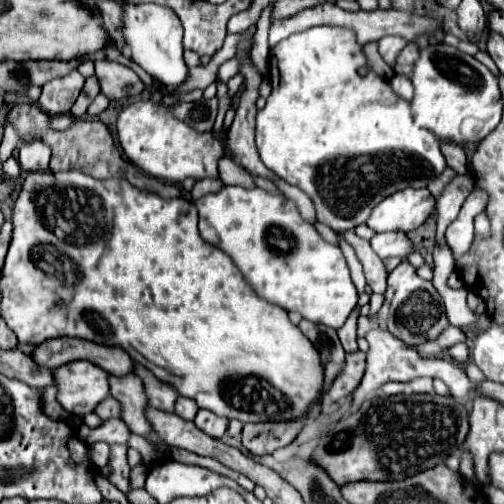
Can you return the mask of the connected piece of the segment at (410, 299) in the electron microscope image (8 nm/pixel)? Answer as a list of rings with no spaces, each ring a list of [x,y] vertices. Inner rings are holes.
[[[401,262],[389,274],[389,286],[384,296],[383,305],[375,317],[359,316],[357,320],[358,337],[365,337],[369,330],[380,328],[401,338],[405,344],[421,344],[425,340],[437,340],[439,334],[449,326],[441,296],[437,294],[431,282],[417,276],[415,268],[409,262]]]

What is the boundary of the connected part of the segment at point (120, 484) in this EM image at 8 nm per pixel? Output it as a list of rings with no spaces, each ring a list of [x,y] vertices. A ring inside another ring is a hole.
[[[111,446],[109,452],[109,462],[107,466],[111,468],[109,482],[113,482],[121,492],[129,494],[129,464],[127,464],[127,446]]]

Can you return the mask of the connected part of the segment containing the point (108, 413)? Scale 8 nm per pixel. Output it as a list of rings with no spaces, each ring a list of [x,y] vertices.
[[[109,396],[109,398],[105,398],[105,402],[97,404],[95,414],[99,418],[103,418],[103,420],[107,420],[107,418],[119,418],[119,402]]]

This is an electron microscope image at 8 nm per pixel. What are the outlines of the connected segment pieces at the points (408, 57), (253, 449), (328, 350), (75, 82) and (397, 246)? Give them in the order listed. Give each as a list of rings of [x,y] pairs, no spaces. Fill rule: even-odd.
[[[409,42],[403,50],[401,50],[401,54],[399,54],[399,58],[397,58],[397,64],[395,64],[395,72],[397,74],[411,74],[413,72],[413,62],[417,60],[417,46],[413,44],[413,42]]]
[[[263,422],[263,424],[245,424],[243,426],[243,446],[253,456],[273,454],[277,448],[283,448],[295,440],[305,422]]]
[[[301,320],[299,328],[319,348],[325,366],[325,388],[329,388],[329,384],[335,380],[335,376],[341,372],[345,364],[345,350],[337,338],[337,332],[329,326],[315,324],[309,320]]]
[[[73,70],[67,76],[61,76],[61,78],[47,82],[43,86],[43,92],[39,98],[41,110],[47,112],[49,116],[69,114],[69,110],[71,110],[73,102],[77,100],[83,84],[85,84],[85,78],[77,70]]]
[[[383,232],[383,234],[375,234],[375,238],[371,239],[371,246],[381,259],[399,257],[407,260],[409,254],[415,252],[415,246],[407,238],[405,232]]]

